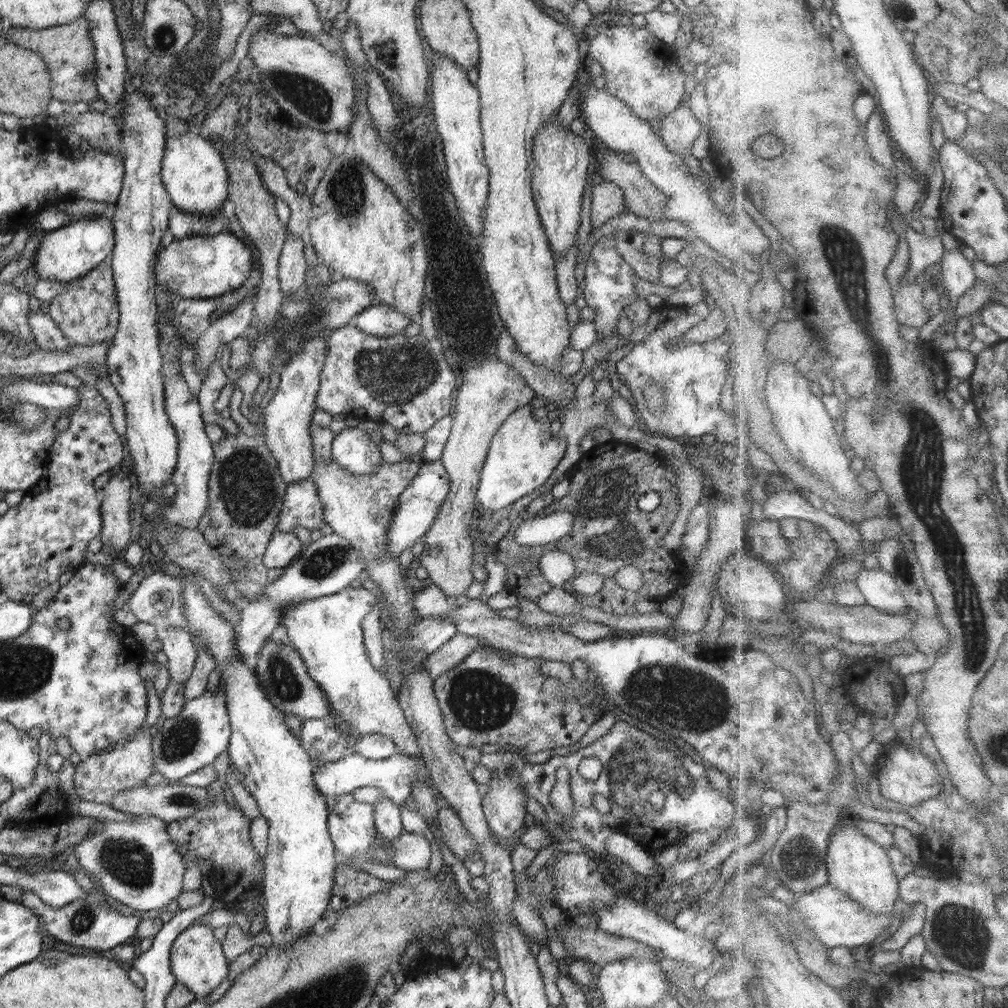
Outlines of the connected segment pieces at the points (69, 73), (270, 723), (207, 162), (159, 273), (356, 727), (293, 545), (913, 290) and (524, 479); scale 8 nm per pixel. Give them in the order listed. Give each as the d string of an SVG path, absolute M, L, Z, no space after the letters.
M80 17L68 24L48 27L42 30L12 27L5 34L8 41L28 49L42 57L51 74L51 93L56 100L66 106L75 102L92 102L99 96L95 87L95 56L93 42L89 34L87 17Z
M181 569L180 576L183 586L181 590L184 616L187 620L186 630L192 638L198 637L202 646L210 652L216 660L216 668L220 673L220 680L224 682L226 692L226 712L230 720L231 737L227 753L235 767L243 774L242 784L248 791L269 824L267 853L263 860L263 895L265 898L266 929L272 936L273 946L284 948L292 944L296 938L313 929L317 920L322 918L326 906L329 904L331 888L338 860L336 859L335 846L328 832L326 809L327 798L318 793L313 779L315 766L312 758L301 745L300 738L292 734L285 724L286 714L270 702L268 695L260 688L256 673L249 670L244 661L240 659L236 645L234 645L235 626L230 621L220 616L199 591L193 575Z
M191 129L180 136L166 137L161 178L174 209L194 216L216 216L228 200L228 168L214 145Z
M231 233L173 240L159 248L155 262L157 286L182 298L220 298L238 288L249 277L252 252Z
M364 587L352 588L330 596L290 603L281 614L280 624L284 625L290 645L304 662L308 675L326 694L328 710L338 716L336 730L346 738L352 733L360 736L382 734L392 739L404 754L421 756L421 748L406 722L397 696L386 680L386 672L376 671L370 663L364 646L361 622L368 615L378 593Z
M276 531L271 536L264 553L264 566L270 569L282 569L290 566L292 560L302 550L304 550L304 546L293 532Z
M913 282L908 286L901 286L895 293L896 313L902 325L916 327L919 330L932 319L924 307L924 286Z
M529 404L517 408L491 440L477 488L476 505L483 516L514 504L542 486L563 459L566 438L562 434L554 436L547 422L534 419L532 412Z

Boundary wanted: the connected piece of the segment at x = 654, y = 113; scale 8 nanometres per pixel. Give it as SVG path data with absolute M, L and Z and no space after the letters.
M616 21L589 34L588 59L598 60L604 68L605 89L627 104L642 120L660 120L674 112L685 98L688 70L676 65L678 57L671 45L658 40L646 27L622 25Z

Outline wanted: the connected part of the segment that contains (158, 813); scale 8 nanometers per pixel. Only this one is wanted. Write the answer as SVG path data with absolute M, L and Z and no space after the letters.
M169 782L153 787L144 786L122 791L108 801L108 804L114 808L129 812L134 816L154 815L160 820L163 820L166 825L192 816L195 812L203 808L203 806L208 805L208 803L210 803L210 792L206 788L180 784L176 786L176 784L169 784Z

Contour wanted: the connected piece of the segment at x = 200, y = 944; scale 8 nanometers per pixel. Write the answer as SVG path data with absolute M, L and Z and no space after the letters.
M194 922L176 938L171 951L171 969L178 982L201 997L212 992L224 980L229 971L228 960L210 925Z

